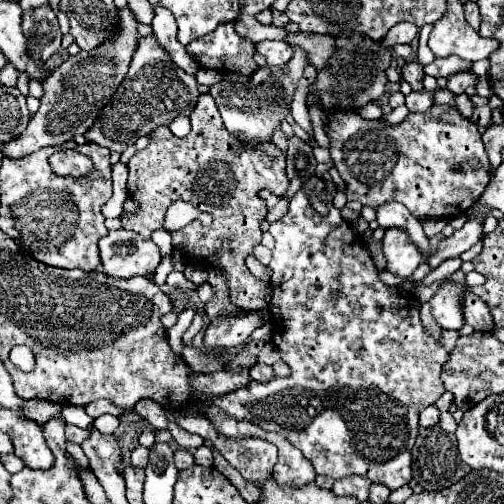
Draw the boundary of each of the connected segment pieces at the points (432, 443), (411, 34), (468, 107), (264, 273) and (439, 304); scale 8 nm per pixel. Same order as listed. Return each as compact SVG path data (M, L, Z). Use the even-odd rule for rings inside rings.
M439 425L435 427L421 427L419 437L413 449L413 479L427 491L439 491L451 487L453 483L461 481L471 469L463 465L457 449L455 449L455 435L443 431Z
M397 23L397 25L391 27L389 33L385 35L383 45L393 47L393 45L397 45L397 43L411 43L413 39L417 39L417 33L419 33L419 27L417 27L417 25L413 25L413 23Z
M461 93L461 95L457 95L457 97L455 97L455 105L457 105L459 113L461 113L465 119L471 119L473 105L471 105L471 101L469 101L469 97L467 97L465 93Z
M249 255L249 257L245 259L245 263L247 263L249 271L251 271L257 279L261 279L261 281L269 281L269 277L271 277L271 269L269 269L269 267L261 265L253 255Z
M439 289L429 303L431 303L431 315L443 329L459 331L465 325L463 315L459 313L459 297L453 289Z

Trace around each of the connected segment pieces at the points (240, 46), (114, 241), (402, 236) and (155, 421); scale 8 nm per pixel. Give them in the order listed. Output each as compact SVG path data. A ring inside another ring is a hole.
M223 23L215 31L191 41L187 53L199 63L201 69L231 71L245 77L251 77L257 71L253 59L255 45L249 39L243 39L235 33L233 23Z
M117 229L99 241L103 273L113 279L151 275L161 261L159 247L137 233Z
M387 229L383 237L383 255L387 259L387 271L391 271L397 277L409 279L417 265L421 263L421 257L407 237L403 229Z
M141 399L135 407L133 407L143 419L147 419L155 429L167 429L167 419L165 419L165 409L155 403L153 399Z

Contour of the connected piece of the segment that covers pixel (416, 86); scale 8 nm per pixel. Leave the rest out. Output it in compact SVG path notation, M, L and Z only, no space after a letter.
M415 61L415 63L407 63L403 69L401 69L401 75L403 75L403 79L411 85L411 89L413 91L423 91L425 87L423 87L423 83L421 83L421 79L423 79L423 71L421 71L423 67Z

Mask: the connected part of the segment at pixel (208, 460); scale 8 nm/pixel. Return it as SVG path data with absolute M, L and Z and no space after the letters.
M201 445L197 451L195 451L195 463L207 467L207 465L213 465L213 455L211 455L211 449Z

